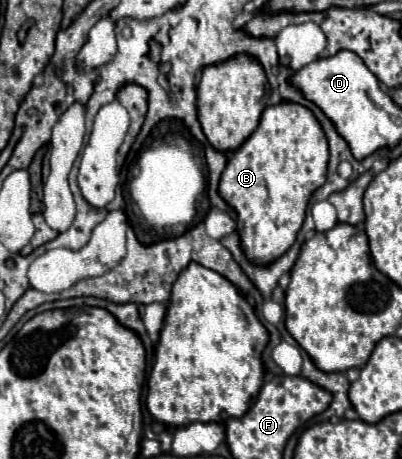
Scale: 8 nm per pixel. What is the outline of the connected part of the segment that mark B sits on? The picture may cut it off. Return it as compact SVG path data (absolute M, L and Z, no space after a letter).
M289 101L267 107L257 129L243 141L241 147L233 151L221 175L219 193L237 211L237 233L241 233L241 245L245 245L245 253L249 253L253 261L275 261L281 253L285 253L285 249L289 249L289 245L293 245L297 231L303 225L305 209L313 191L325 183L327 161L327 137L313 111Z

